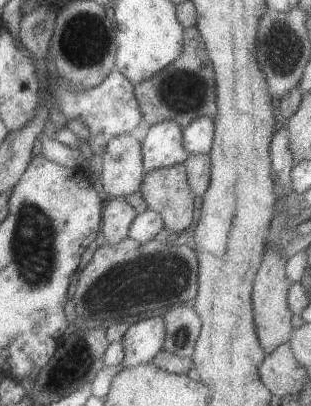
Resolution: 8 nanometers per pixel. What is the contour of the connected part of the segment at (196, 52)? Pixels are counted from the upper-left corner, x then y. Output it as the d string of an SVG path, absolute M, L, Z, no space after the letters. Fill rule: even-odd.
M184 28L184 47L178 59L174 59L166 69L152 75L150 79L135 85L135 95L142 117L150 125L162 121L175 121L182 128L204 115L214 120L217 113L217 93L212 67L206 44L198 28Z

